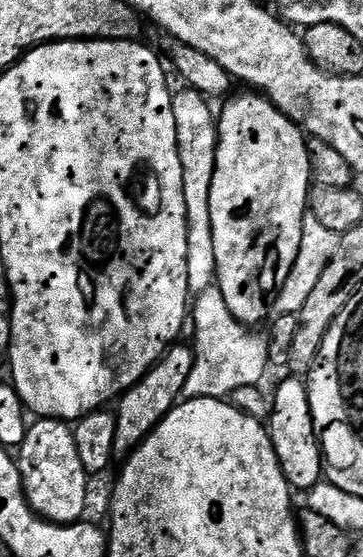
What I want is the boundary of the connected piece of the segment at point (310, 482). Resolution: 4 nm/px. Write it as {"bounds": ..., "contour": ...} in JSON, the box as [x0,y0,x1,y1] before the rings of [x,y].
{"bounds":[269,377,324,493],"contour":[[[299,377],[283,379],[279,388],[273,391],[269,430],[277,461],[287,478],[287,484],[296,492],[306,493],[324,478],[323,451],[319,447],[319,436],[315,433],[313,413],[309,405],[306,382]]]}

